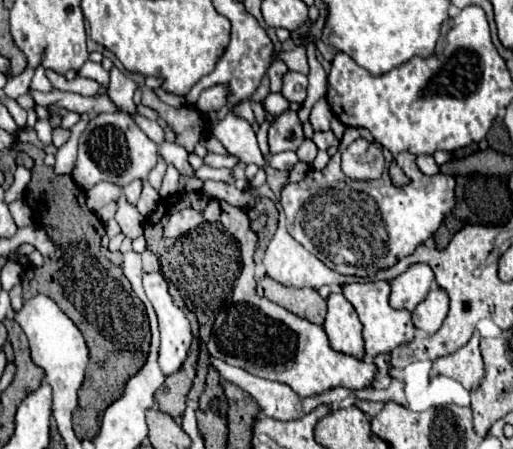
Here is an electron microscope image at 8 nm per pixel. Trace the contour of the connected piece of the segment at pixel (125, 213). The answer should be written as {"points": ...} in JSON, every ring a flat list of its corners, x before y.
{"points":[[121,197,121,199,117,201,117,205,119,205,119,209,117,209,115,219,117,219,121,231,123,231,129,239,137,239,139,235,143,235,143,221,145,221,145,217,137,211,137,207,129,205,125,197]]}

